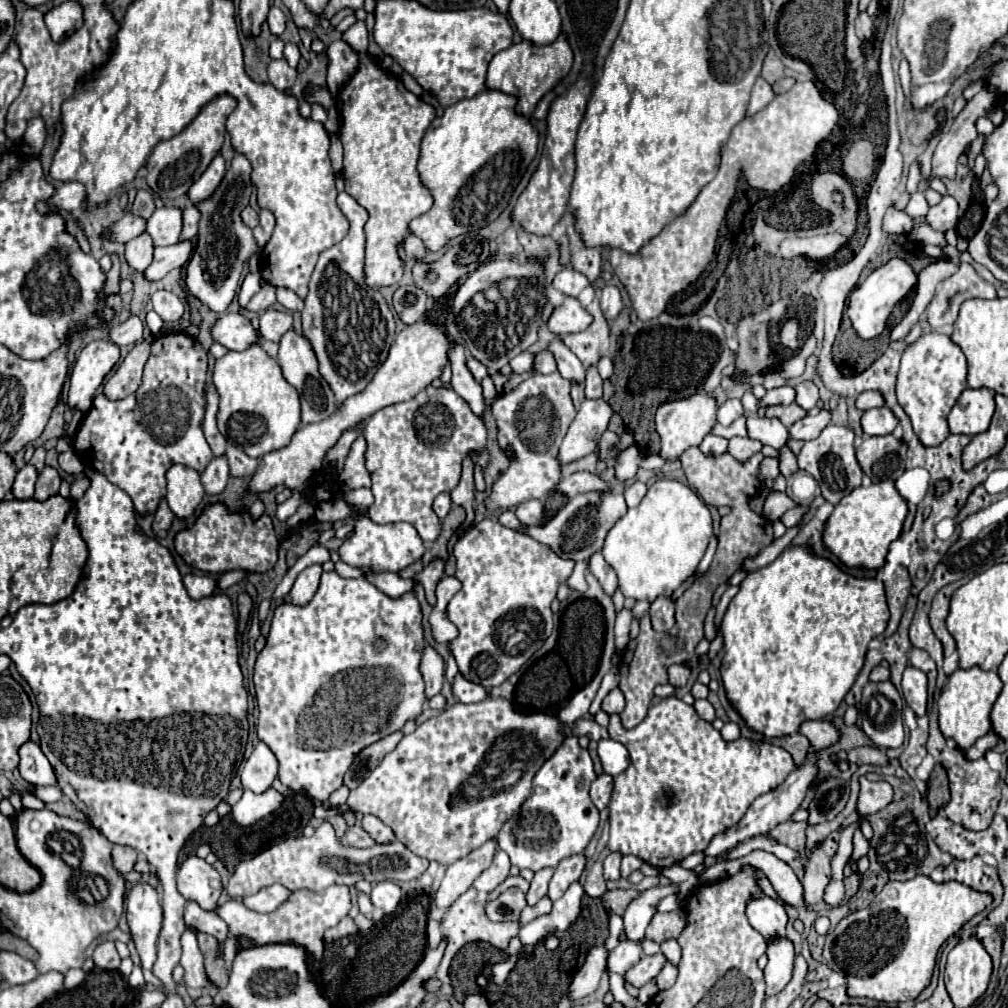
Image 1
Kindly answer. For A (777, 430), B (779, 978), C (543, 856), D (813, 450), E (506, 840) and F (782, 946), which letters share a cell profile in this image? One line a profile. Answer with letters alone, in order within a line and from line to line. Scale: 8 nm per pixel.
A
B F
C E
D

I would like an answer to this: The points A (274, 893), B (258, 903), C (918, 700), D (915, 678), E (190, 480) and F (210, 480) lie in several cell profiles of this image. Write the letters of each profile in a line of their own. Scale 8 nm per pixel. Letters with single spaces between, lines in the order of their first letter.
A B
C D
E
F

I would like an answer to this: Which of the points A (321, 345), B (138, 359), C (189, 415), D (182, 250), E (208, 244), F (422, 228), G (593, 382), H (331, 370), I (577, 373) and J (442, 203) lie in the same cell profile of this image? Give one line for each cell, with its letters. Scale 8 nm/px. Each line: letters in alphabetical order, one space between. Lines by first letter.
A H
B
C
D
E
F J
G
I

